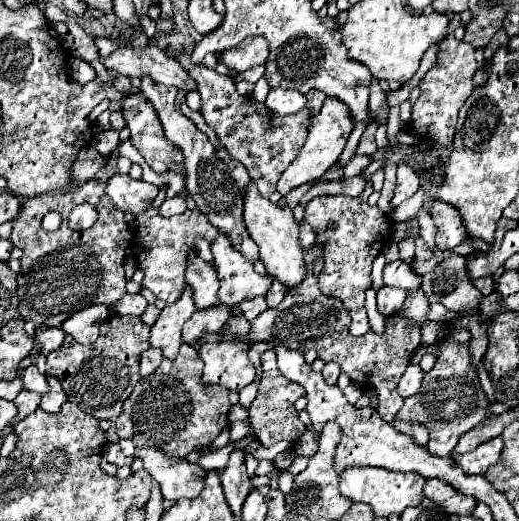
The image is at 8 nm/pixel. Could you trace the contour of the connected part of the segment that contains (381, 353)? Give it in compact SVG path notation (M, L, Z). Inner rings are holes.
M313 245L311 249L303 249L303 257L307 263L307 275L299 287L287 291L285 299L279 303L275 309L263 311L257 319L251 321L251 331L243 337L227 333L221 329L221 339L219 341L245 341L245 343L255 343L255 341L273 341L277 345L283 345L291 351L301 351L305 353L307 349L315 349L319 353L319 359L335 361L341 365L341 371L349 375L351 383L361 385L365 391L371 389L377 393L377 413L385 421L393 421L397 411L403 405L403 397L397 395L397 383L407 369L415 349L421 345L421 327L415 325L411 319L401 317L401 315L391 315L387 317L385 323L385 333L375 333L367 331L361 337L353 337L349 333L349 311L339 303L335 297L327 297L319 291L317 287L317 275L315 275L315 261L323 255L323 245Z

